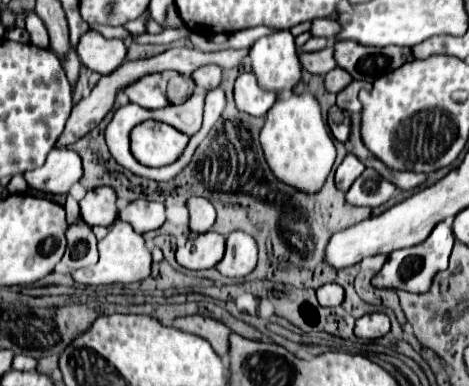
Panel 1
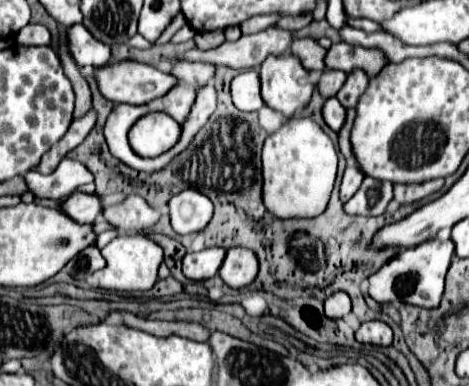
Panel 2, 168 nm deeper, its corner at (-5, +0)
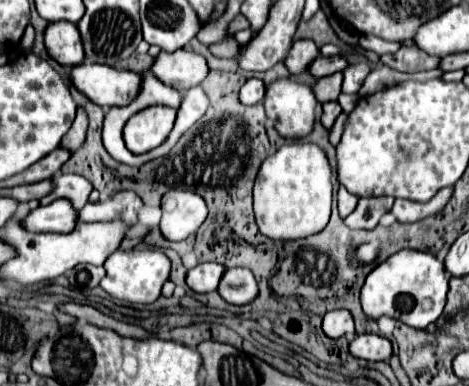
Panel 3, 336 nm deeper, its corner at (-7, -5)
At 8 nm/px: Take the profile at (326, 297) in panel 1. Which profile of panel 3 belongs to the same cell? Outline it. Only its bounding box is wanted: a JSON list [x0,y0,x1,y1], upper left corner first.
[323,310,355,340]

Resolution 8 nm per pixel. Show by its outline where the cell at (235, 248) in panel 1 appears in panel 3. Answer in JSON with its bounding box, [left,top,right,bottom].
[219,268,257,306]

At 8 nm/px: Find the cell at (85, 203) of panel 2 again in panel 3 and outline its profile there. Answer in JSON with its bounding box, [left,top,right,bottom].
[23,200,77,232]

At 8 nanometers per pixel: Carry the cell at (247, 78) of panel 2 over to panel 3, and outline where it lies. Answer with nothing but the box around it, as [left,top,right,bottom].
[241,78,265,104]

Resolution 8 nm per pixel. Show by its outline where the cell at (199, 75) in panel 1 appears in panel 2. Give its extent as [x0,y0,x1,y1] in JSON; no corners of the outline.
[171,61,215,89]

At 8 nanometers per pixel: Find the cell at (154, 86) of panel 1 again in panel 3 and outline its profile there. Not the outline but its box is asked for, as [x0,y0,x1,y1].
[71,64,141,108]

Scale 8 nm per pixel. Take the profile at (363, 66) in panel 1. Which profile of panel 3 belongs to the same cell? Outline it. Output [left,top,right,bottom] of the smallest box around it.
[309,56,347,78]

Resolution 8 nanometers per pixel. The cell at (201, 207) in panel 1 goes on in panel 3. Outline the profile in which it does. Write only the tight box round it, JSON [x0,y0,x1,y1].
[159,190,207,242]

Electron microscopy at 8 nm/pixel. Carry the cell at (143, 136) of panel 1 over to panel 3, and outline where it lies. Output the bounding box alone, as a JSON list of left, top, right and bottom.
[123,106,177,154]

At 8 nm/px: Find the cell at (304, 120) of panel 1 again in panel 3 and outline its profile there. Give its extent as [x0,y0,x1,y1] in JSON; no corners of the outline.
[253,142,333,240]

